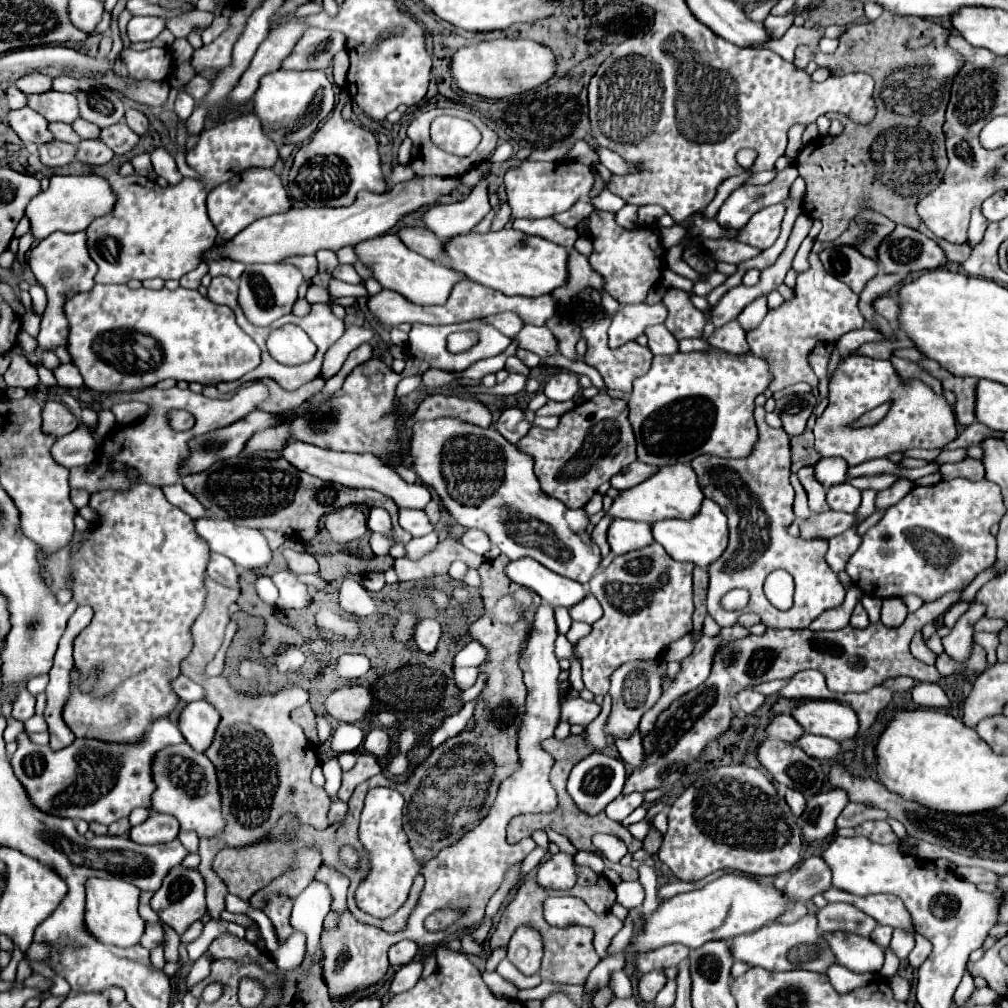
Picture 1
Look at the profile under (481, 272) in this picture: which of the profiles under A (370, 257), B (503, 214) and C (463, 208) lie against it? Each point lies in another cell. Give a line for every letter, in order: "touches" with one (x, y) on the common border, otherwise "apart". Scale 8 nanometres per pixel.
A: touches (452, 268)
B: touches (498, 230)
C: touches (458, 234)

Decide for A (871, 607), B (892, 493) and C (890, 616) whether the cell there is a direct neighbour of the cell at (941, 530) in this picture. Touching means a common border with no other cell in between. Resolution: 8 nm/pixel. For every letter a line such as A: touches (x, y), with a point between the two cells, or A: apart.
A: touches (873, 595)
B: touches (900, 499)
C: touches (892, 597)

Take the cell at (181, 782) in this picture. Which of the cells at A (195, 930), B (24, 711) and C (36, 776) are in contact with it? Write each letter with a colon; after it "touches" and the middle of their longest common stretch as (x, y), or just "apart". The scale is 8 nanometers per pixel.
A: apart
B: apart
C: touches (151, 769)

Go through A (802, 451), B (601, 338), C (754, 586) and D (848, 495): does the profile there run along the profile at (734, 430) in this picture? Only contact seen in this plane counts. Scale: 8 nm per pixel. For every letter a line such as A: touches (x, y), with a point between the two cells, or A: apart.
A: apart
B: touches (641, 376)
C: touches (734, 457)
D: apart

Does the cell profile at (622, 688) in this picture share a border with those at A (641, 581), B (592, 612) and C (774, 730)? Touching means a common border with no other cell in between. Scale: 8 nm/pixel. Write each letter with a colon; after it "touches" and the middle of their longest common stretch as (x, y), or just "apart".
A: touches (627, 662)
B: apart
C: apart

